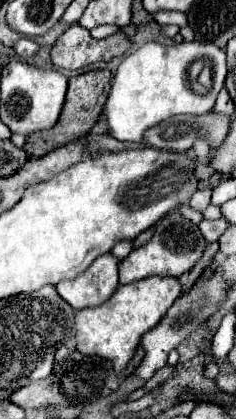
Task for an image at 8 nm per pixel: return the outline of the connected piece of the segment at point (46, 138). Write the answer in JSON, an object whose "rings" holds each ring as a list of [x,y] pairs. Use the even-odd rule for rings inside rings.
{"rings":[[[107,68],[105,70],[91,70],[91,72],[85,72],[85,74],[79,74],[79,76],[71,78],[69,80],[69,90],[67,90],[67,96],[65,96],[65,104],[63,104],[63,112],[61,112],[55,128],[29,134],[23,150],[31,158],[41,158],[43,154],[75,140],[77,136],[85,136],[87,132],[91,132],[91,128],[99,120],[99,114],[101,114],[101,110],[107,102],[109,88],[111,88],[111,72]]]}

